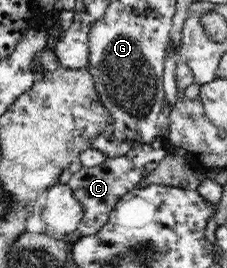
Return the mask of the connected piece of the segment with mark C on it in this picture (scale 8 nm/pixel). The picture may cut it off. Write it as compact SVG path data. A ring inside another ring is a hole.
M162 139L141 144L137 148L131 148L125 156L106 157L99 166L93 168L82 167L73 173L68 185L73 191L73 197L83 205L84 215L79 223L78 230L82 236L89 236L99 232L99 229L107 222L110 212L115 208L117 202L127 192L135 190L141 179L146 175L145 164L159 162L168 155Z

